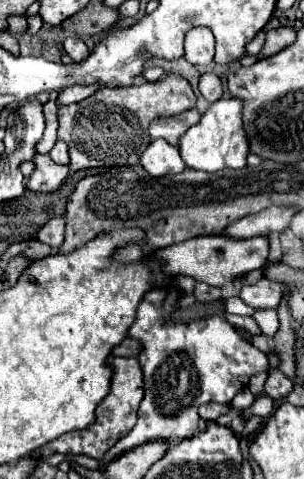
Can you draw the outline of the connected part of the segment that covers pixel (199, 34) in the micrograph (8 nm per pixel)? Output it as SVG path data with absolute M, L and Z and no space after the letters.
M193 27L185 35L185 59L195 65L203 67L213 61L213 35L207 27Z

